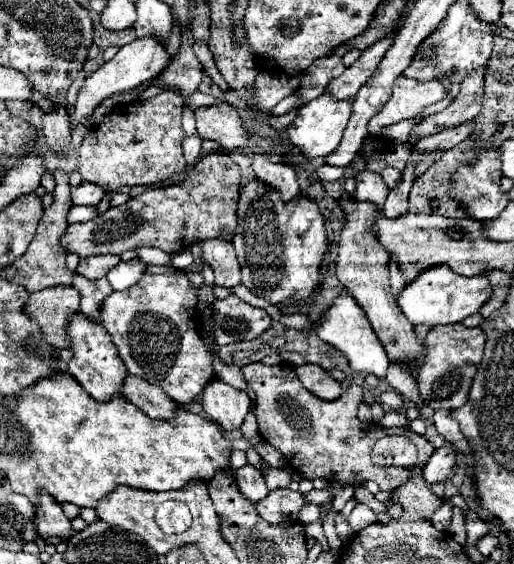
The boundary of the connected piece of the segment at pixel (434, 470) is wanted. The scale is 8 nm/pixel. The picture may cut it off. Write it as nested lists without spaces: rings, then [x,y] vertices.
[[[450,448],[434,450],[434,454],[430,456],[430,460],[424,466],[424,474],[422,474],[424,482],[428,486],[432,486],[436,482],[444,482],[450,476],[454,464],[456,464],[456,458],[454,458],[454,452]]]

